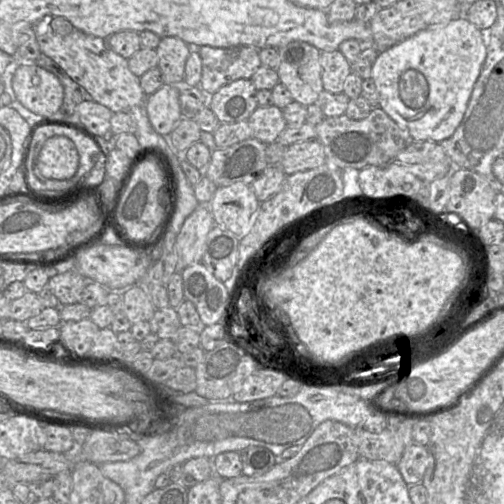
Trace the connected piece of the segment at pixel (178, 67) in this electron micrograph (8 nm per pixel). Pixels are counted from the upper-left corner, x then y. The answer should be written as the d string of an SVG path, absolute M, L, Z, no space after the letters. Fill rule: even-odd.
M162 37L155 49L158 56L157 67L165 84L183 85L185 64L192 47L177 37Z

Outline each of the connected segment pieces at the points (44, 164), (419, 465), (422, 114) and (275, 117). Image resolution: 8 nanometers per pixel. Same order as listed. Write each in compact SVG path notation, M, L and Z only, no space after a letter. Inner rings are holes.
M37 134L30 142L26 157L28 172L36 160L37 170L44 178L66 180L78 176L80 155L74 140L51 136L42 144L44 139L45 134Z
M412 443L396 465L407 485L420 484L430 465L430 452L427 447Z
M464 16L418 32L379 52L371 73L371 79L379 95L378 106L410 135L412 141L440 143L450 138L460 125L486 56L487 48L482 30Z
M274 105L258 107L247 122L252 130L253 138L264 144L277 141L287 127L282 109Z

